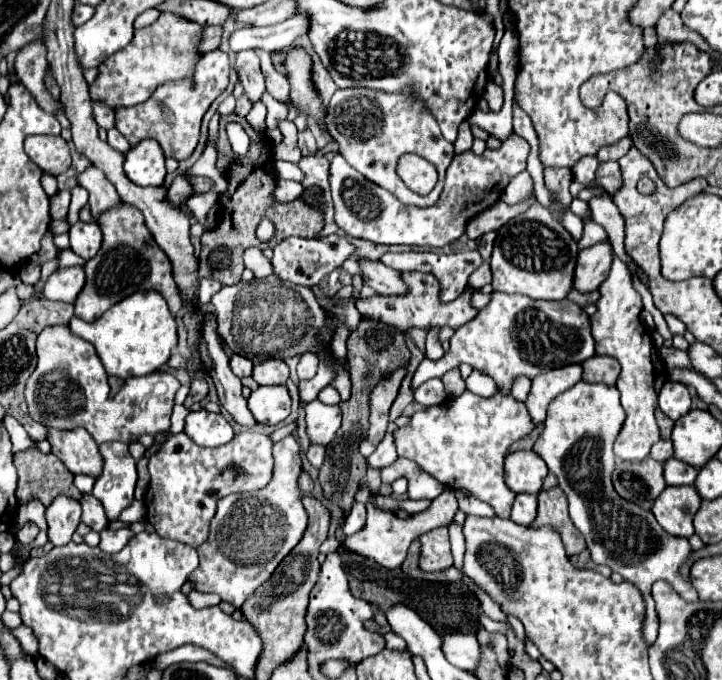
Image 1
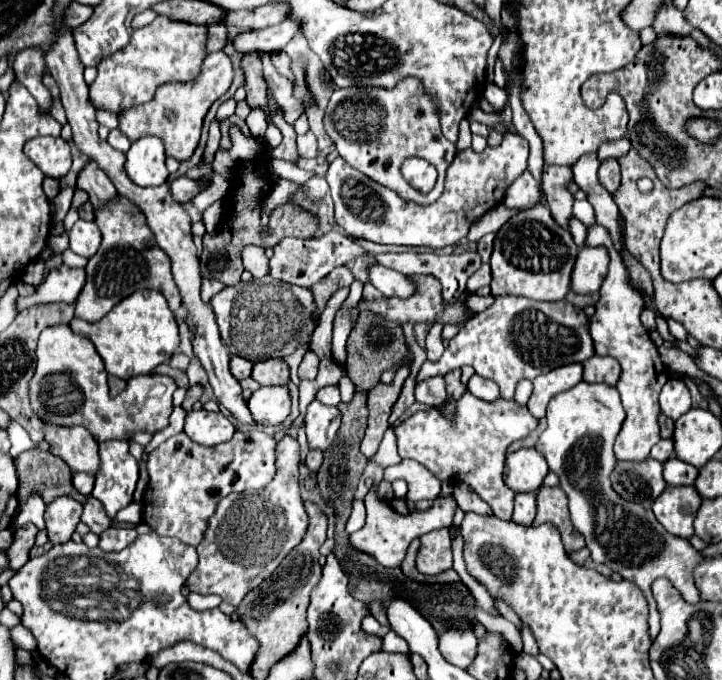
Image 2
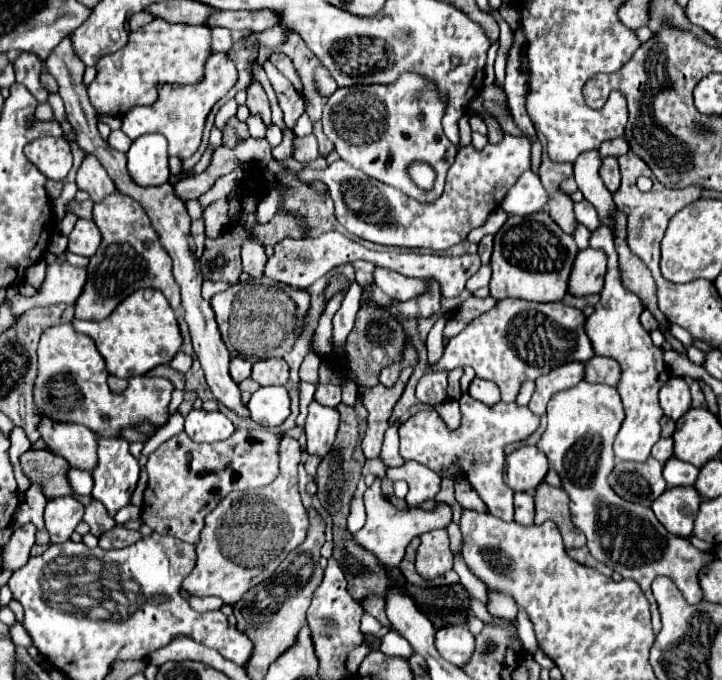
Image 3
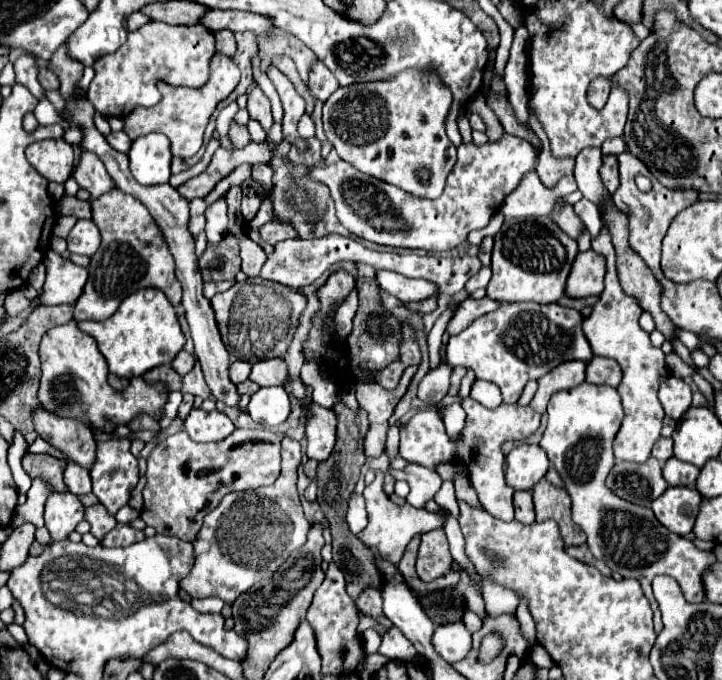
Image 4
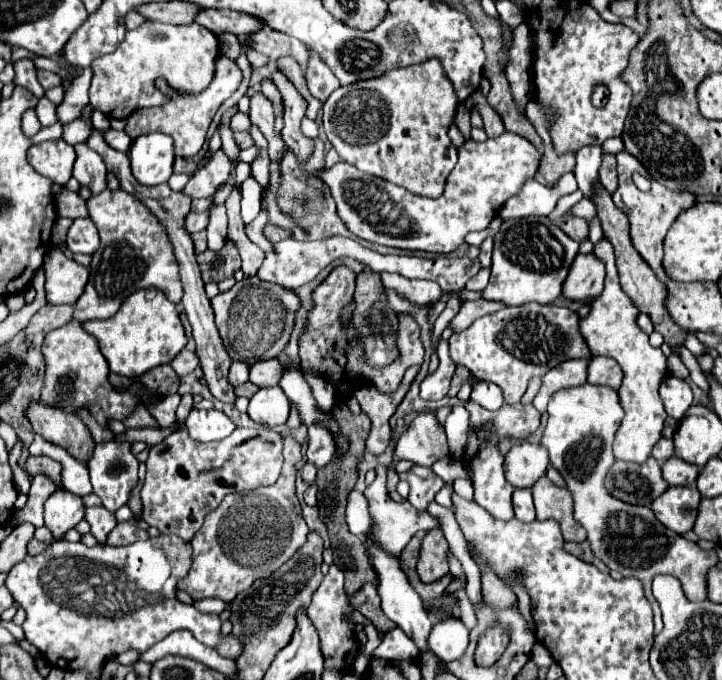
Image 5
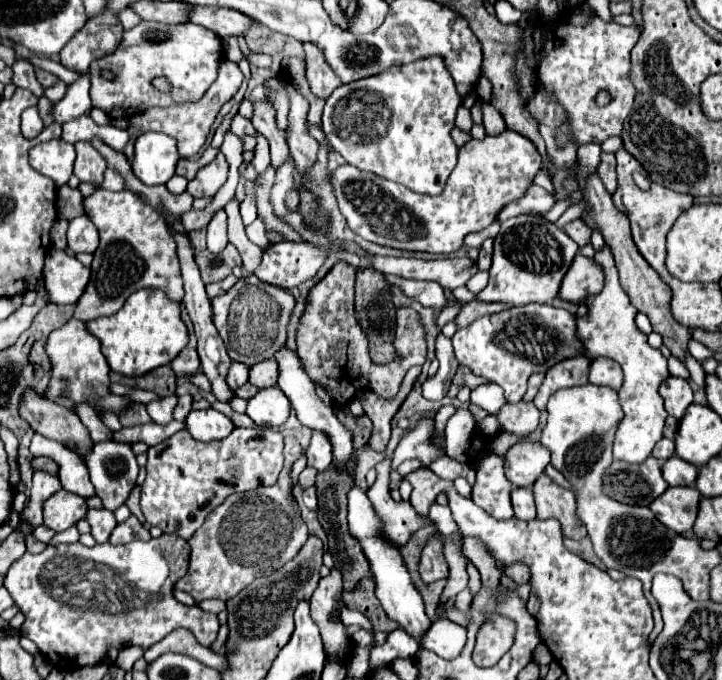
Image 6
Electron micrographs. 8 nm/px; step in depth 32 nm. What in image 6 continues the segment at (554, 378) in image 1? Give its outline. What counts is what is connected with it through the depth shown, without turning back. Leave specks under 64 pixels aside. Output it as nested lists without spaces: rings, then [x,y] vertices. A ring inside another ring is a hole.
[[[578,356],[572,360],[564,360],[560,364],[556,364],[554,368],[550,368],[536,394],[536,400],[534,400],[536,408],[540,412],[544,412],[548,398],[560,388],[572,388],[572,386],[586,384],[588,382],[588,366],[590,366],[590,358]]]

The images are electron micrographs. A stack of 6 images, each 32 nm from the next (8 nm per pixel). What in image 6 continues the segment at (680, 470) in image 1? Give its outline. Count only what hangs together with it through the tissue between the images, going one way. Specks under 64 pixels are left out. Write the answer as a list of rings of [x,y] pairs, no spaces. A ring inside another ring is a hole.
[[[672,456],[662,464],[662,474],[670,486],[694,486],[698,468],[678,456]]]

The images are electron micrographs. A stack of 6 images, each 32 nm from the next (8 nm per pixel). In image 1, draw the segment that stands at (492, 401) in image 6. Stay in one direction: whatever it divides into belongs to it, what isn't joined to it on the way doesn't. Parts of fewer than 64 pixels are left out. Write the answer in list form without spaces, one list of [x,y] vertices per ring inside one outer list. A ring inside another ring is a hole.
[[[472,370],[472,374],[466,378],[466,388],[478,396],[492,396],[492,392],[496,392],[496,382],[484,372]]]

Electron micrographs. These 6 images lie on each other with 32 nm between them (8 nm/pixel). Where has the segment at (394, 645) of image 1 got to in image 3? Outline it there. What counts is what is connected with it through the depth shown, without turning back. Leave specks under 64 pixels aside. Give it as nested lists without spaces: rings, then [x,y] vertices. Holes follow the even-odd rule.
[[[392,628],[382,638],[380,652],[388,654],[388,656],[404,656],[404,658],[412,656],[412,648],[408,641]]]

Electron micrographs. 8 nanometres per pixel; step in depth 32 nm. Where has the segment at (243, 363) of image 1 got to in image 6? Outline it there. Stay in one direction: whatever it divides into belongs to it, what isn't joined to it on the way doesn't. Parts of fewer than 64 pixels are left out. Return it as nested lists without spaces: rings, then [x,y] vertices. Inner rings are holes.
[[[232,362],[230,370],[228,370],[228,376],[226,376],[226,382],[228,382],[228,386],[232,390],[236,390],[242,384],[246,384],[248,382],[248,366],[240,364],[240,362]]]

